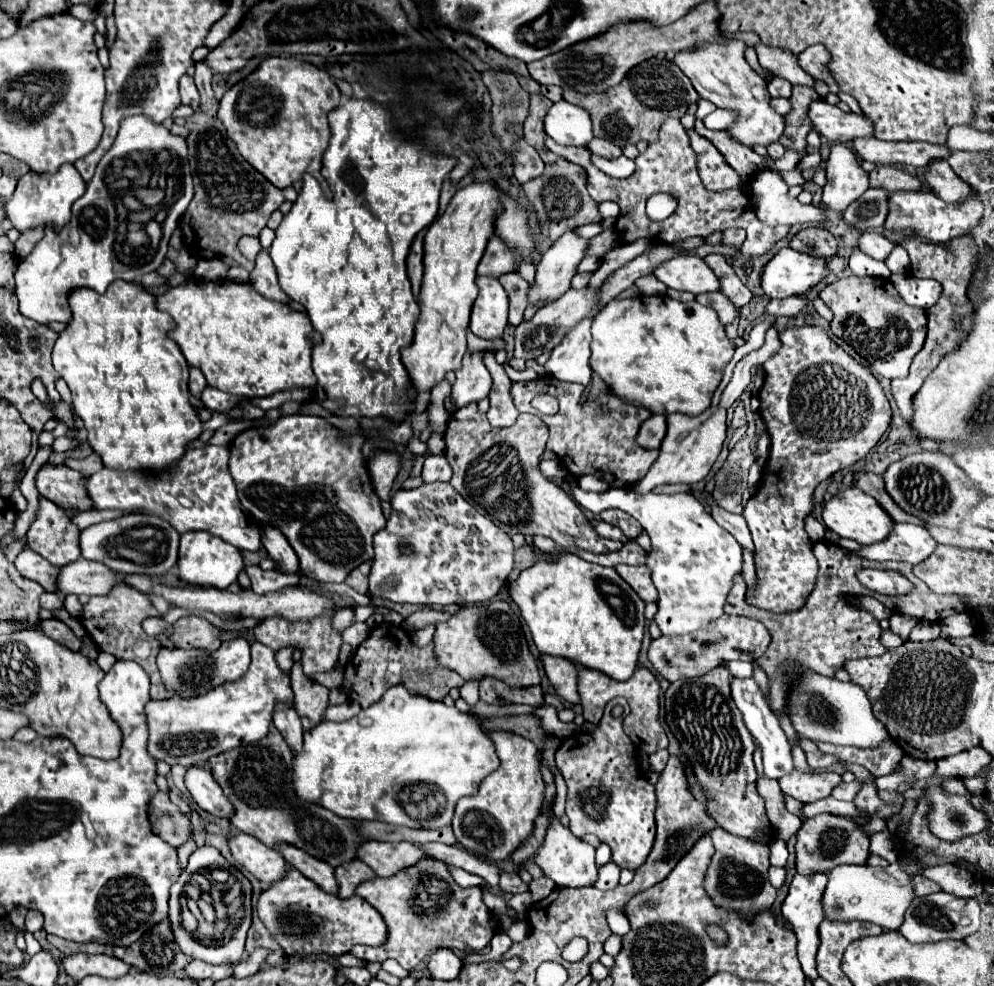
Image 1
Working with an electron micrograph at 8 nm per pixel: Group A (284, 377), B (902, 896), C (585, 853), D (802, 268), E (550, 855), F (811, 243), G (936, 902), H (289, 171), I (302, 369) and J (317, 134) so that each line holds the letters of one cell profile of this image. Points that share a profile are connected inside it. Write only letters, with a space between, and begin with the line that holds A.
A I
B
C E
D
F
G
H J

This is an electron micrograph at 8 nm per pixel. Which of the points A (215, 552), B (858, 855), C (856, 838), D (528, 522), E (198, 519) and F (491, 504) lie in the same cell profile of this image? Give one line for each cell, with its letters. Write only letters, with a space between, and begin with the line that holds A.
A
B C
D F
E

